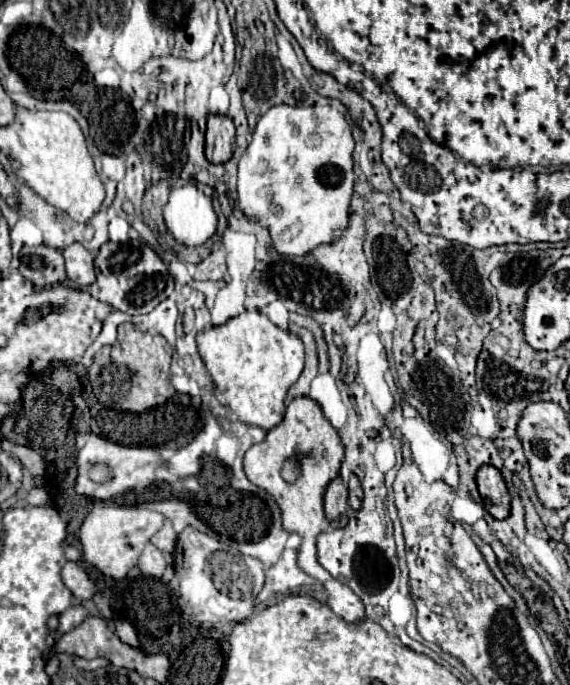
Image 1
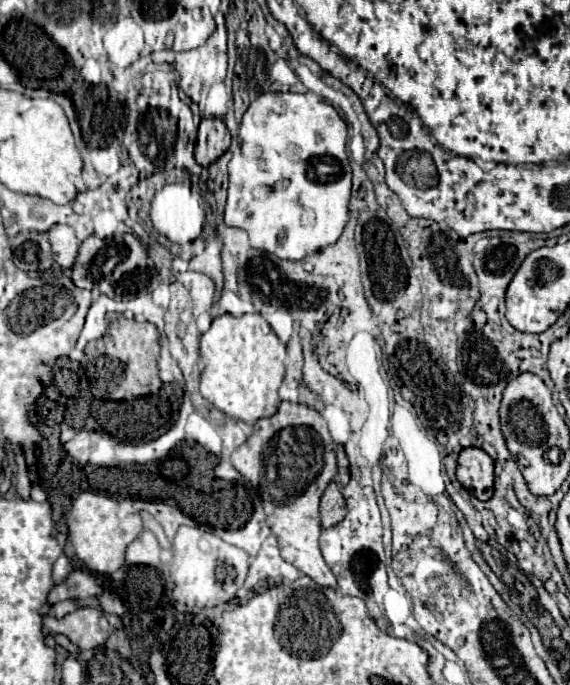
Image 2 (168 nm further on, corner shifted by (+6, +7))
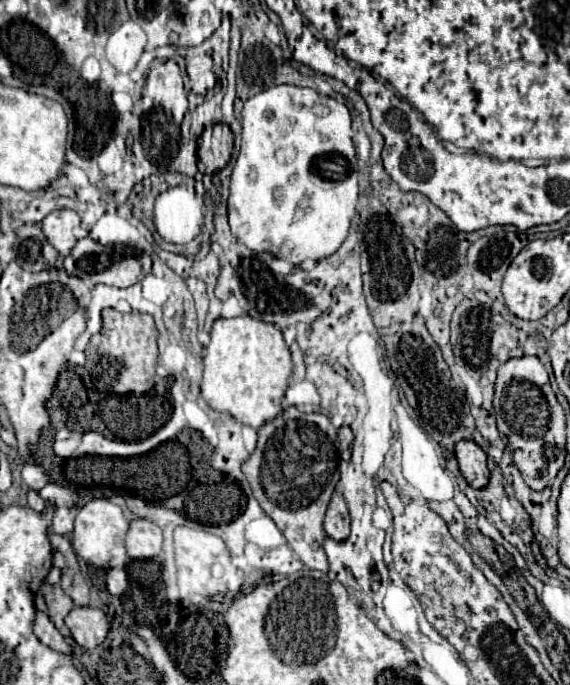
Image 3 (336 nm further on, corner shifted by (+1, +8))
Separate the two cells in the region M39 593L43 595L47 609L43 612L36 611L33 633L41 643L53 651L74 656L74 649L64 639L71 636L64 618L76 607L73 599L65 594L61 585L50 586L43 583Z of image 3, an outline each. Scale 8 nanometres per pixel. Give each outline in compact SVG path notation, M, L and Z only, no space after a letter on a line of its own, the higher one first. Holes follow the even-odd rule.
M43 583L39 593L43 595L45 603L47 603L46 614L48 614L49 619L64 638L69 638L71 631L67 628L64 618L73 610L73 607L76 607L73 599L65 594L61 585L50 586Z
M36 611L33 633L41 643L58 653L74 656L74 649L65 642L64 637L57 631L46 611Z

